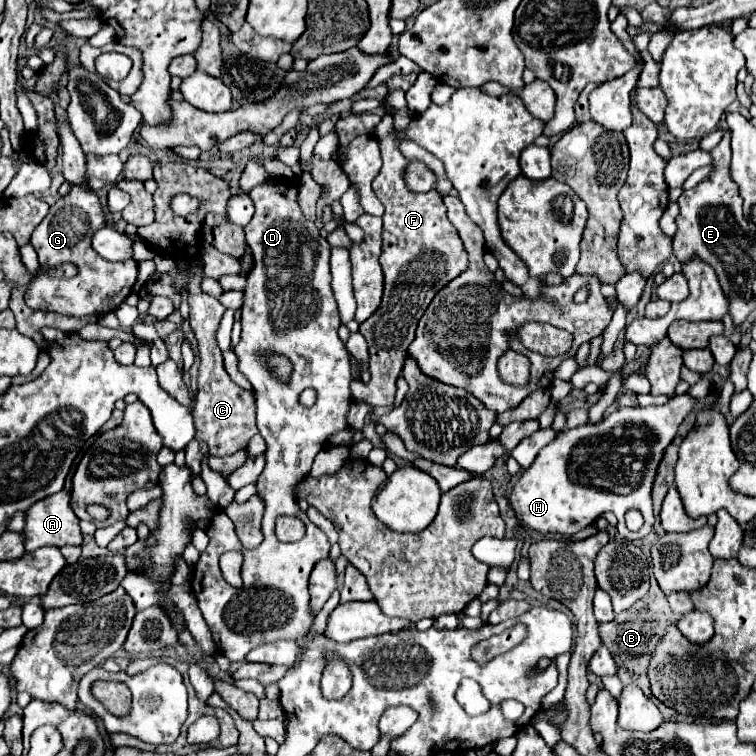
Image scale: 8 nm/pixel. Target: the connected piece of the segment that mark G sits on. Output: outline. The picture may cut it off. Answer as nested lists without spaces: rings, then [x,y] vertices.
[[[57,120],[57,136],[61,140],[61,158],[63,158],[63,176],[69,184],[73,184],[71,192],[59,198],[51,208],[43,222],[33,230],[31,244],[39,254],[39,264],[45,268],[53,268],[61,262],[73,262],[79,268],[79,276],[73,280],[49,280],[47,276],[37,276],[25,294],[25,304],[31,310],[55,312],[61,316],[101,316],[113,312],[131,292],[137,280],[138,263],[133,259],[119,262],[103,260],[91,248],[91,234],[107,224],[107,218],[101,210],[99,198],[83,186],[85,182],[85,154],[81,152],[81,144],[73,136],[67,120]]]

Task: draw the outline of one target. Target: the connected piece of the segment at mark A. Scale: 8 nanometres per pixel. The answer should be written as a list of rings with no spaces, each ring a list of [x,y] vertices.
[[[61,490],[53,496],[47,496],[39,502],[35,502],[25,516],[25,550],[27,552],[35,552],[41,546],[81,546],[83,544],[83,534],[79,530],[79,518],[73,514],[73,510],[69,508],[69,492]]]

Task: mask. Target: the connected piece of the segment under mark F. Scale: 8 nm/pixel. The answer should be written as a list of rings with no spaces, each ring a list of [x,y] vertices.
[[[383,116],[375,128],[375,136],[381,144],[383,168],[373,180],[373,192],[385,206],[383,216],[383,252],[381,266],[385,274],[385,292],[379,310],[359,326],[359,332],[369,344],[369,384],[361,380],[350,383],[351,394],[359,402],[369,402],[373,408],[391,408],[395,398],[395,380],[401,374],[403,362],[407,358],[407,348],[415,338],[417,322],[427,310],[433,296],[455,276],[463,274],[469,256],[465,252],[463,240],[447,218],[443,198],[439,192],[413,194],[403,184],[403,170],[407,158],[399,152],[399,138],[395,136],[393,118]]]

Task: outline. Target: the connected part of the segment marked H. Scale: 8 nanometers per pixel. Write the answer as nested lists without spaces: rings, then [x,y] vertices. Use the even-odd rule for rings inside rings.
[[[683,394],[683,396],[671,398],[663,406],[645,406],[645,408],[643,406],[635,406],[635,408],[619,406],[615,412],[611,412],[597,424],[587,422],[583,426],[559,432],[557,440],[553,440],[545,448],[541,448],[535,462],[527,470],[521,472],[511,494],[507,496],[511,508],[515,510],[515,518],[517,518],[515,530],[539,530],[539,534],[543,534],[543,536],[561,534],[561,536],[569,538],[569,536],[577,534],[579,530],[583,530],[585,526],[591,526],[605,512],[613,512],[619,520],[619,524],[617,524],[619,534],[625,540],[633,542],[633,540],[645,538],[653,530],[653,524],[655,524],[651,490],[653,490],[653,482],[657,476],[657,468],[663,460],[667,446],[677,436],[679,424],[689,414],[693,404],[695,404],[695,400],[687,394]],[[629,508],[641,510],[641,514],[645,518],[645,524],[637,532],[627,530],[627,526],[625,526],[623,516]]]

